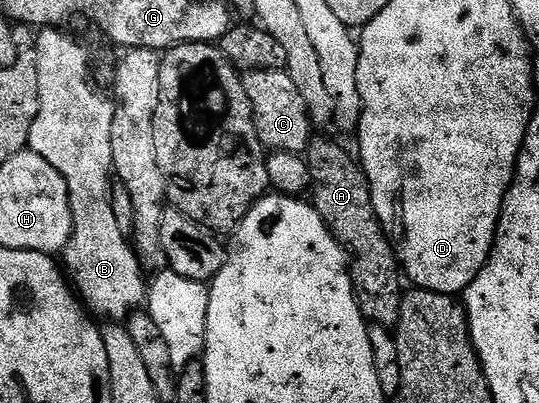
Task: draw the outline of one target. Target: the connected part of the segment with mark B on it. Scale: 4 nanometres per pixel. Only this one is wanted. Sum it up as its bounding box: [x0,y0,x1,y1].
[28,29,149,321]

